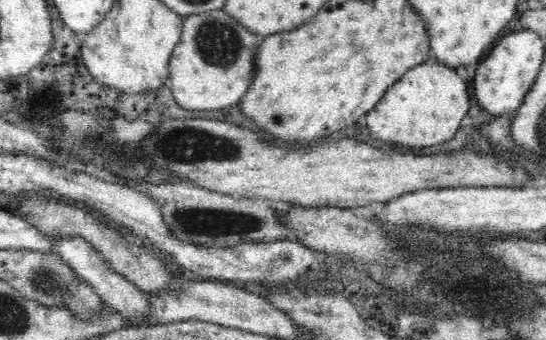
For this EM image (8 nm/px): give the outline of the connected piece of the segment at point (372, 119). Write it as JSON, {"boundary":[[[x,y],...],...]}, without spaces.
{"boundary":[[[447,64],[421,65],[413,67],[397,80],[389,91],[366,113],[367,135],[381,145],[396,146],[402,149],[423,149],[445,143],[453,139],[459,121],[469,109],[467,83],[461,80],[455,68]]]}

